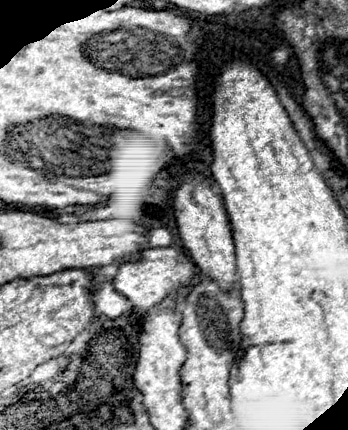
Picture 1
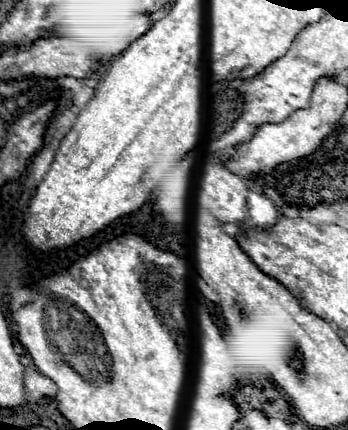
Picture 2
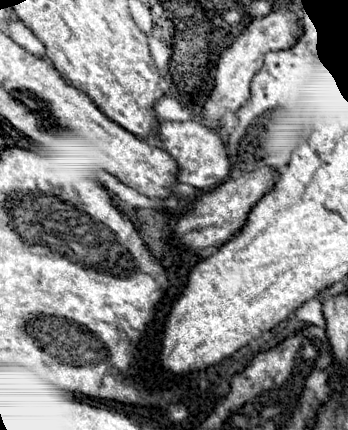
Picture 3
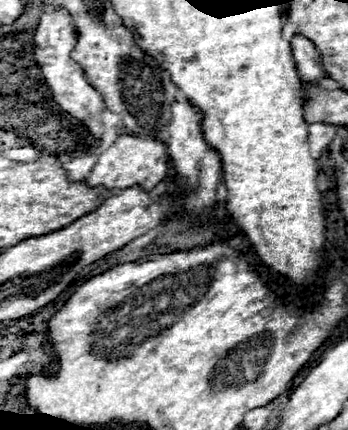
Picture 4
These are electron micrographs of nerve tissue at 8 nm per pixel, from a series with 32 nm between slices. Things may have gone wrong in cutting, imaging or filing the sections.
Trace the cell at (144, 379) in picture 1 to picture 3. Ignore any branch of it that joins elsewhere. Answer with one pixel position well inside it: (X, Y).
(278, 31)

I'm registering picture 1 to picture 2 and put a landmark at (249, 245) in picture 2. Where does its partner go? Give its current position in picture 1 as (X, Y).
(93, 274)

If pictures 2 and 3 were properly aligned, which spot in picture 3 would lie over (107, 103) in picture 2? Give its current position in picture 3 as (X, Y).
(295, 293)

